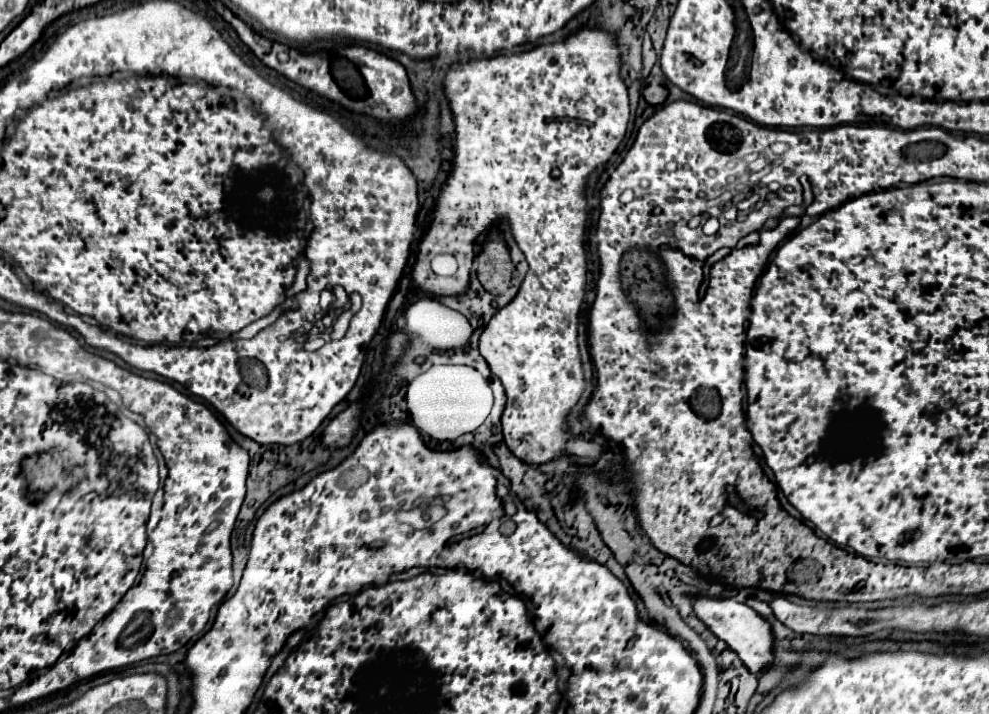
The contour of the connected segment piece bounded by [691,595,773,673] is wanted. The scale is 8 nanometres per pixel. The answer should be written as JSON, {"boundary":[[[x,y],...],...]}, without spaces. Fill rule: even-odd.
{"boundary":[[[695,595],[691,597],[691,605],[695,615],[719,637],[723,639],[733,651],[737,651],[739,659],[745,663],[745,667],[751,673],[759,673],[761,669],[765,669],[767,665],[773,663],[771,657],[771,647],[773,647],[773,635],[771,635],[771,625],[757,615],[751,607],[739,603],[737,599],[713,599],[713,597],[705,597],[705,595]],[[761,651],[767,651],[769,655],[761,655]]]}

